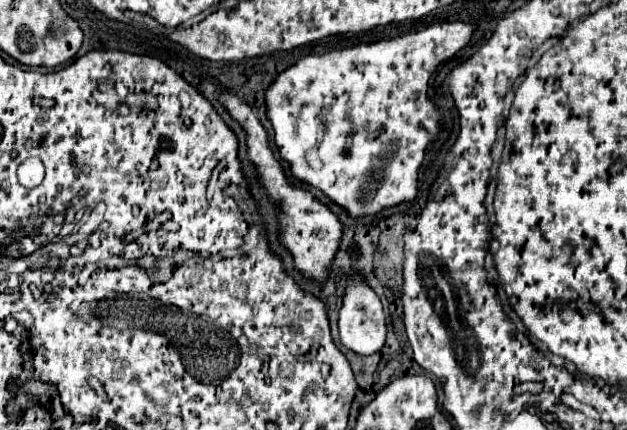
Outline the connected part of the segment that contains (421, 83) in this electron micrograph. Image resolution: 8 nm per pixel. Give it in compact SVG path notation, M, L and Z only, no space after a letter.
M465 22L433 24L429 28L423 28L415 32L410 31L405 36L330 50L322 54L322 57L318 54L308 54L296 64L280 72L277 80L267 88L265 100L267 100L267 116L269 116L269 120L273 124L273 130L275 130L275 144L279 146L281 158L291 164L293 176L317 186L319 190L323 190L335 204L349 210L349 214L355 216L355 218L377 214L385 206L395 206L395 204L413 200L415 194L417 194L417 170L423 162L423 152L425 152L427 144L431 144L437 138L439 126L441 126L441 114L435 110L435 106L427 98L429 76L433 74L437 64L451 58L457 50L461 50L469 42L471 32L473 32L473 26L465 24Z

